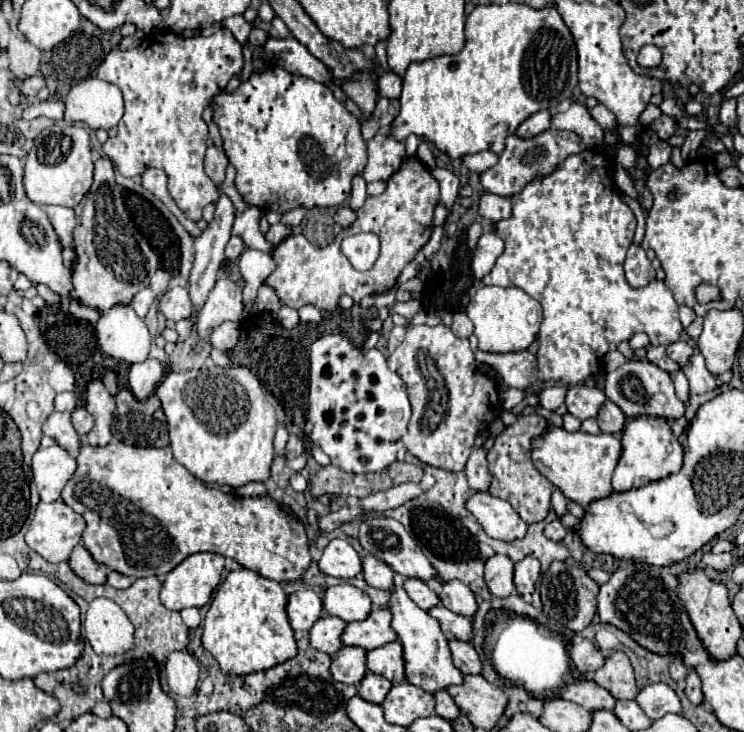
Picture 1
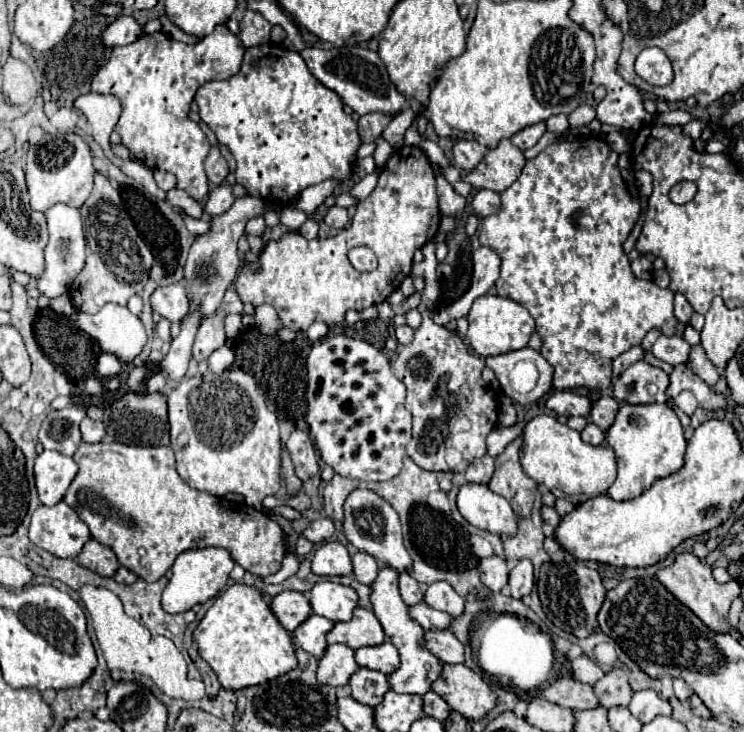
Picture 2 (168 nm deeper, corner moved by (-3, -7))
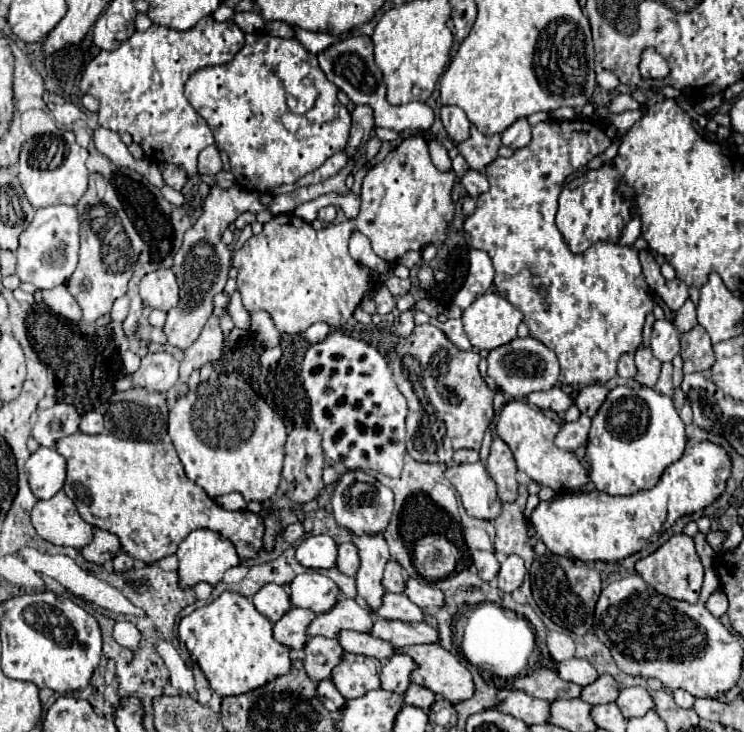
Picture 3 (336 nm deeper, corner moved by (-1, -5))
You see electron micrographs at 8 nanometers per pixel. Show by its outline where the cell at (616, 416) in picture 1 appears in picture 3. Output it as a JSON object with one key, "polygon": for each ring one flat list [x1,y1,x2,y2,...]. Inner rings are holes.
{"polygon":[[599,383,589,385,589,387,583,387,579,391,577,399,575,399,575,405,579,407,579,411,583,415,595,417,597,411,599,411,599,407,601,407,601,403,607,399,607,393,609,393,609,389,605,385,599,385]]}

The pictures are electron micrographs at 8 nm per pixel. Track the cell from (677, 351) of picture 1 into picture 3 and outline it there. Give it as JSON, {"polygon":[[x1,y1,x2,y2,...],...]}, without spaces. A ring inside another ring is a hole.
{"polygon":[[667,319,655,321,651,335,651,351,659,361,673,361,673,357,681,353,679,331]]}

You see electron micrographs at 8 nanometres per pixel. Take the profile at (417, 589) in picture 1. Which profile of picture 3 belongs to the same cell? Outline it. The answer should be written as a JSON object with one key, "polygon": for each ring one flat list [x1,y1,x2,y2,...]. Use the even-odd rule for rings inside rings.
{"polygon":[[391,559,387,563,385,575,383,575,383,587,385,587,385,591,389,591,389,593,403,593,407,579,409,579,407,571,397,561]]}

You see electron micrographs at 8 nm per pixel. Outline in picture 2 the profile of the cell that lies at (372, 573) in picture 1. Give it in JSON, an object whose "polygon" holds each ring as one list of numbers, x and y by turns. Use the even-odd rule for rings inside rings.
{"polygon":[[357,551,355,555,351,555,351,563,353,563,353,577,359,583,371,585,375,581,377,571,379,571,379,565,377,565,377,561,369,553]]}

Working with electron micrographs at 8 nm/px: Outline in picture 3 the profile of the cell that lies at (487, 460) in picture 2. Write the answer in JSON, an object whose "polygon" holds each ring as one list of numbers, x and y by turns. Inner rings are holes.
{"polygon":[[461,449,461,451,457,451,453,461,455,463,477,463,479,461,479,453,473,451,473,449]]}

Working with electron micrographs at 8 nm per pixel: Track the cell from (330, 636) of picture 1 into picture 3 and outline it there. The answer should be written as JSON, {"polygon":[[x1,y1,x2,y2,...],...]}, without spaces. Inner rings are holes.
{"polygon":[[293,607,293,611,289,611,289,615,283,615,273,625,273,637,291,649,303,649,309,641,307,627,313,619,315,619,313,611]]}

